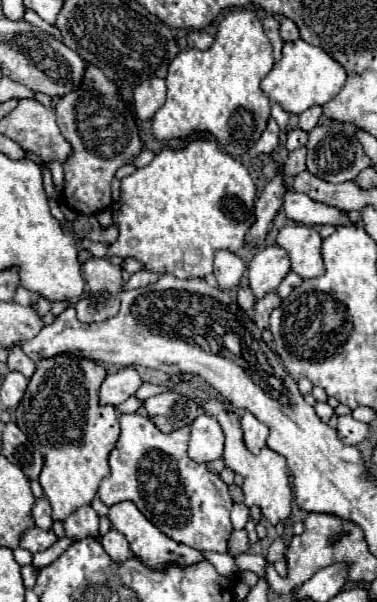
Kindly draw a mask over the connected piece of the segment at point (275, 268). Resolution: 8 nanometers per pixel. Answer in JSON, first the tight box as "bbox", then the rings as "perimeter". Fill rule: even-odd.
{"bbox":[248,246,290,300],"perimeter":[[[268,246],[258,252],[248,264],[248,280],[254,298],[260,300],[268,292],[274,292],[288,272],[290,260],[280,246]]]}

